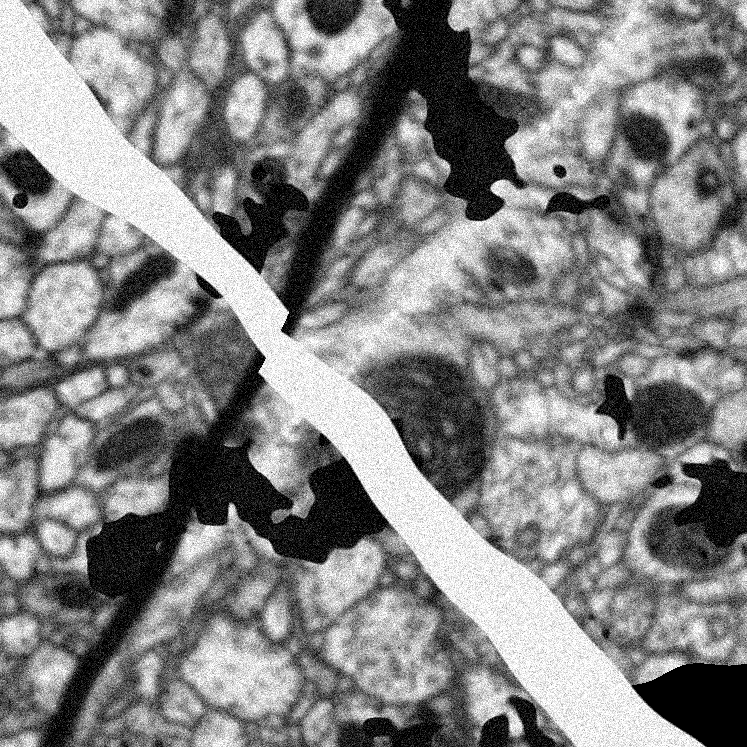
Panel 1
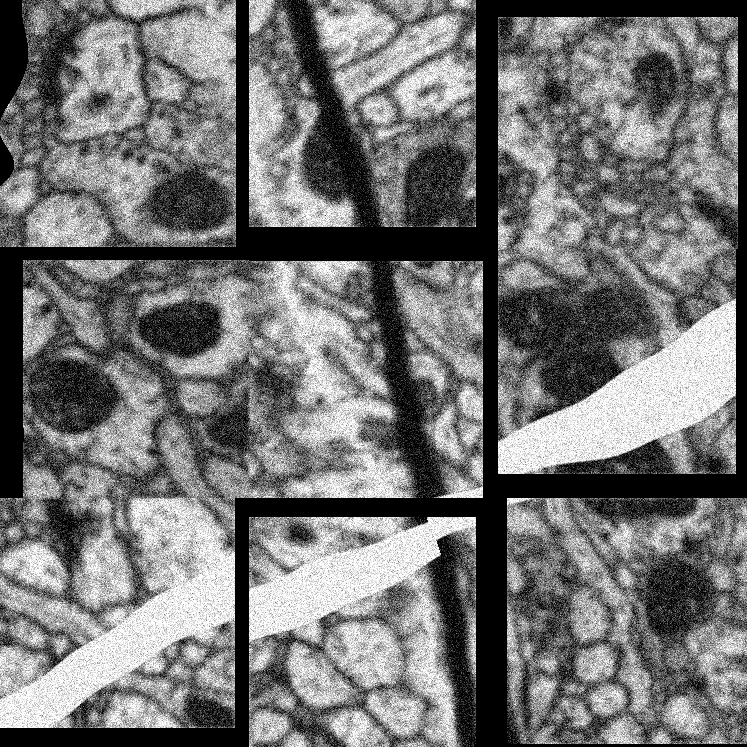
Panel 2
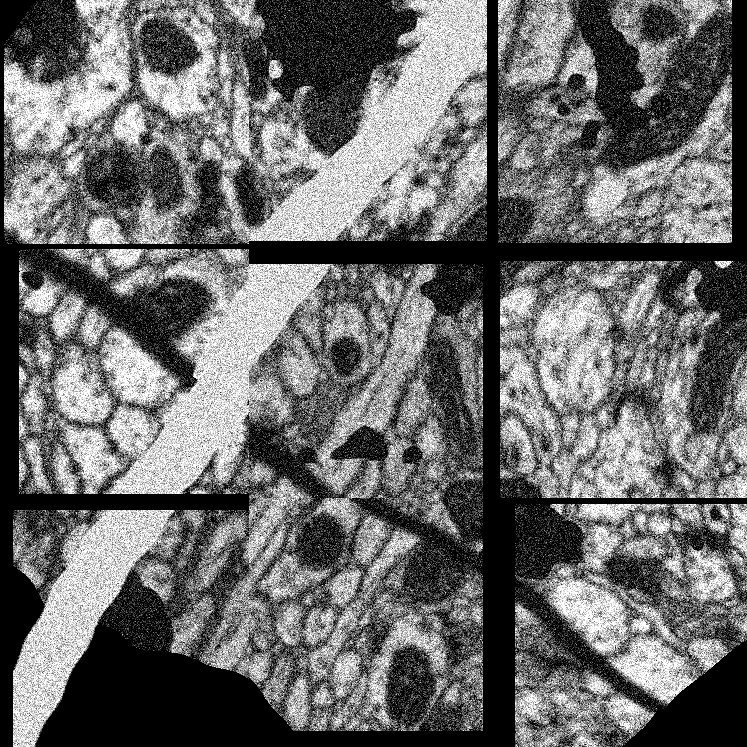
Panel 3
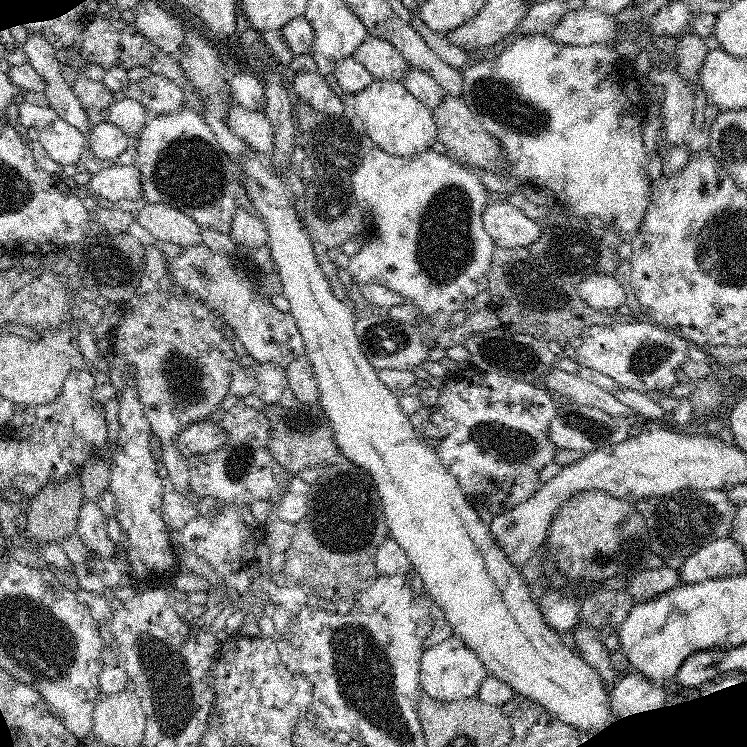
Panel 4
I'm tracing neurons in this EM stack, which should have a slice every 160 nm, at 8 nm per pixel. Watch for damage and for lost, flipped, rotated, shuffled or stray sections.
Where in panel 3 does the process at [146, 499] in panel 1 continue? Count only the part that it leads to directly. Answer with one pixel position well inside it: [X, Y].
[374, 528]

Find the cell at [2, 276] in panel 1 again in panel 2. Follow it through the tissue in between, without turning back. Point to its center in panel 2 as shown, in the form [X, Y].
[355, 728]

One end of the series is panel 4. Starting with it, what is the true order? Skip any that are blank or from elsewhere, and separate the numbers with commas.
4, 3, 2, 1

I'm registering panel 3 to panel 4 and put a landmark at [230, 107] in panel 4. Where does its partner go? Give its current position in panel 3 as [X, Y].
[249, 535]

